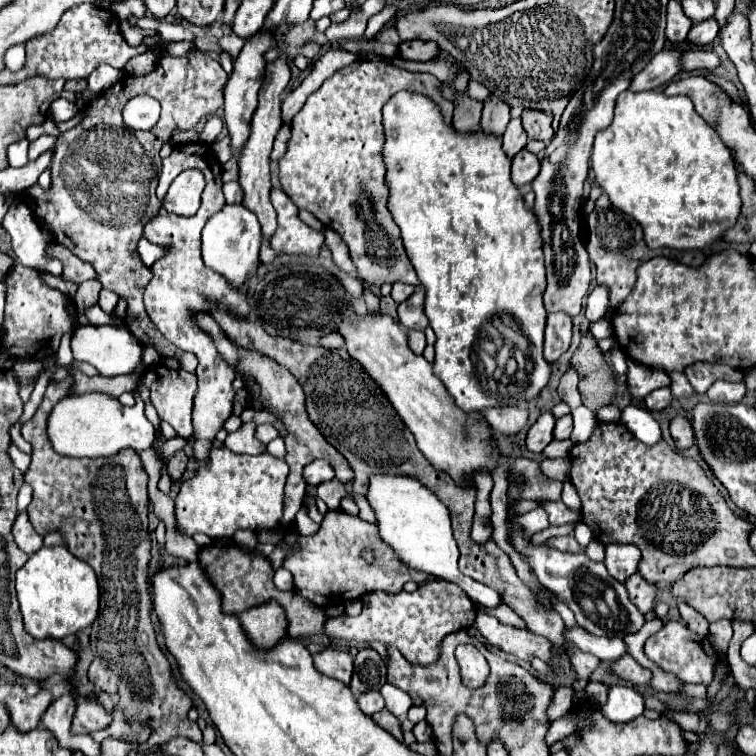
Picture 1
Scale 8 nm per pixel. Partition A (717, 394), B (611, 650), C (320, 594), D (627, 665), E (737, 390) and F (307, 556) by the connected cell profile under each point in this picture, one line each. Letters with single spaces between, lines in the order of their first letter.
A E
B
C F
D

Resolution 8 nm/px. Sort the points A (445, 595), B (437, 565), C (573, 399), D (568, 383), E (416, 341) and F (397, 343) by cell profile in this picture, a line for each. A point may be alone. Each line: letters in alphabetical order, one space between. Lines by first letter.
A
B
C D
E
F

